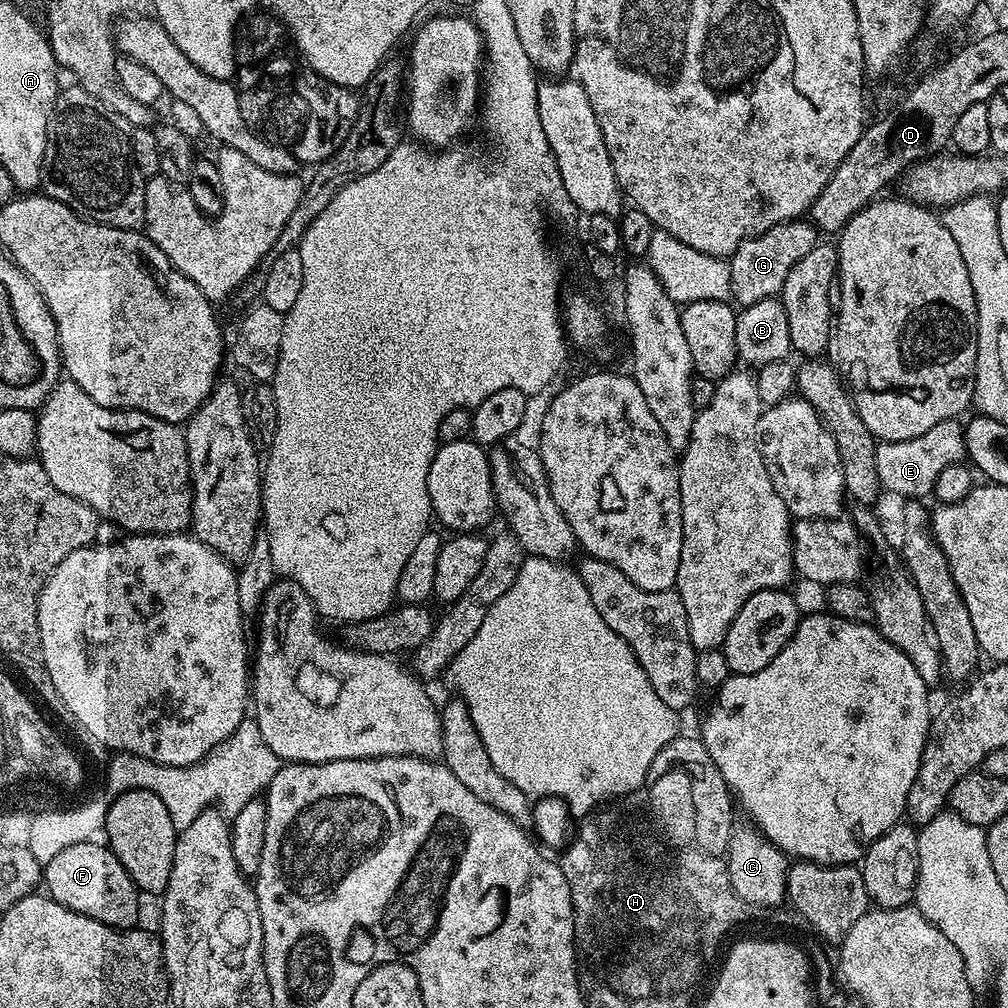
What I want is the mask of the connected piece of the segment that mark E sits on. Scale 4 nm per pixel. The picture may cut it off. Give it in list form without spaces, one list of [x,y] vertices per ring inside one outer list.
[[[959,419],[938,422],[938,426],[930,426],[930,430],[926,430],[926,434],[918,434],[918,438],[877,443],[874,454],[881,489],[903,498],[931,497],[938,474],[942,474],[946,466],[961,463],[965,456],[964,424]]]

